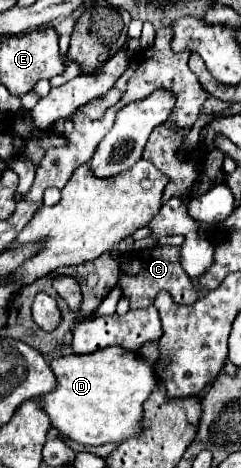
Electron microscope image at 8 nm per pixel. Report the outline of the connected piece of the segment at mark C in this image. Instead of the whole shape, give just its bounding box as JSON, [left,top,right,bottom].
[119,245,197,309]

